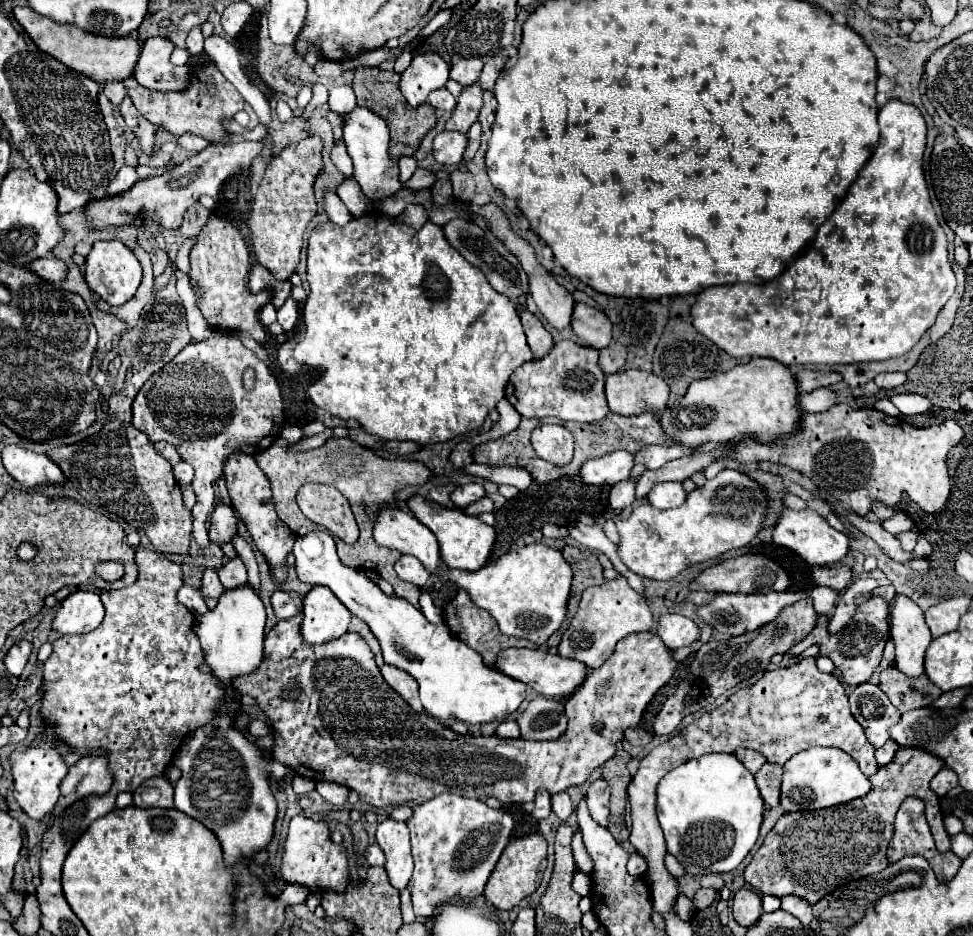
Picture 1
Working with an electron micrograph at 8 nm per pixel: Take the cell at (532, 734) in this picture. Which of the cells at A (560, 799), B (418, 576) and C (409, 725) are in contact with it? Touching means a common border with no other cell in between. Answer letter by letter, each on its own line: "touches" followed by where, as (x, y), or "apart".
A: apart
B: apart
C: touches (551, 739)

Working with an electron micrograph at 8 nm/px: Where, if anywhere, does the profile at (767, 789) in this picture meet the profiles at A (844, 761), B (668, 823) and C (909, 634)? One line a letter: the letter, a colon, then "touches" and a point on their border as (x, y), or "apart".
A: touches (780, 785)
B: touches (758, 790)
C: apart

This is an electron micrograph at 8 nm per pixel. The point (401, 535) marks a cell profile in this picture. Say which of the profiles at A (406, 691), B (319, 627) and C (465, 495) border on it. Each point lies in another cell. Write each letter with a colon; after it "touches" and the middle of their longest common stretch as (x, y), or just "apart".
A: apart
B: apart
C: apart

